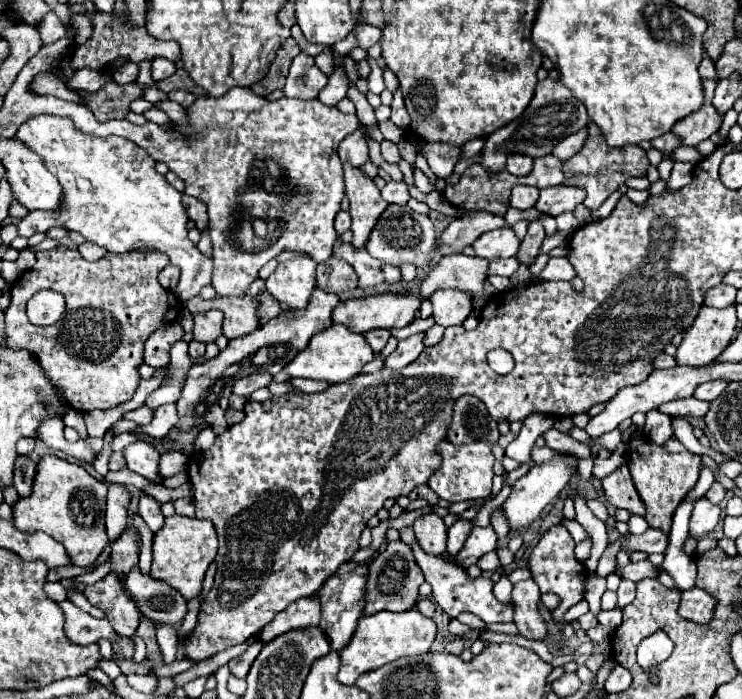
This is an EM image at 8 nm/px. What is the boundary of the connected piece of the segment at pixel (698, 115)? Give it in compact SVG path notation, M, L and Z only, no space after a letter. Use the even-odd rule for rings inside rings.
M718 78L702 80L702 86L704 86L704 104L702 104L702 108L674 124L672 132L682 138L684 146L696 146L702 140L710 138L714 132L718 132L718 128L722 124L722 114L712 104L716 84L718 84Z

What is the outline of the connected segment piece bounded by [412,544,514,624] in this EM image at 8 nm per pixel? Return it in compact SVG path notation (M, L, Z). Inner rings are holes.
M418 544L412 546L414 550L414 558L418 562L418 566L424 572L426 582L432 586L432 596L438 602L438 606L450 616L456 618L458 612L472 612L476 614L480 620L484 620L484 624L494 624L494 622L512 622L514 620L514 604L502 604L496 600L492 588L494 582L486 576L478 576L478 578L470 578L468 572L456 564L444 564L440 562L438 556L428 556Z

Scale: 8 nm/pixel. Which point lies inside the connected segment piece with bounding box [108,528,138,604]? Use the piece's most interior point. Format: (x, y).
(123, 555)

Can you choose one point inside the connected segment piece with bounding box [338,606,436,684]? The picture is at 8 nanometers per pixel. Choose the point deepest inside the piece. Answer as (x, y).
(384, 636)

